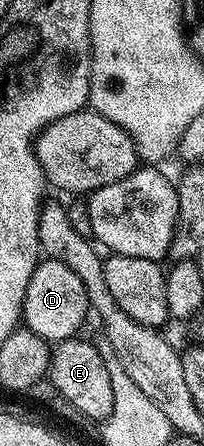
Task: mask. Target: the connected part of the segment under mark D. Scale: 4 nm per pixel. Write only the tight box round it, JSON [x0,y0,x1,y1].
[21,258,92,345]

